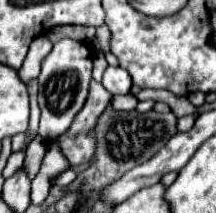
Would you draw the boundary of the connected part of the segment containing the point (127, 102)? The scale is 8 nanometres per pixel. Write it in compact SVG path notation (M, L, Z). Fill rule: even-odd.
M129 93L129 95L115 95L115 97L113 97L113 109L129 111L129 109L133 109L137 103L139 103L139 99L137 99L133 93Z

